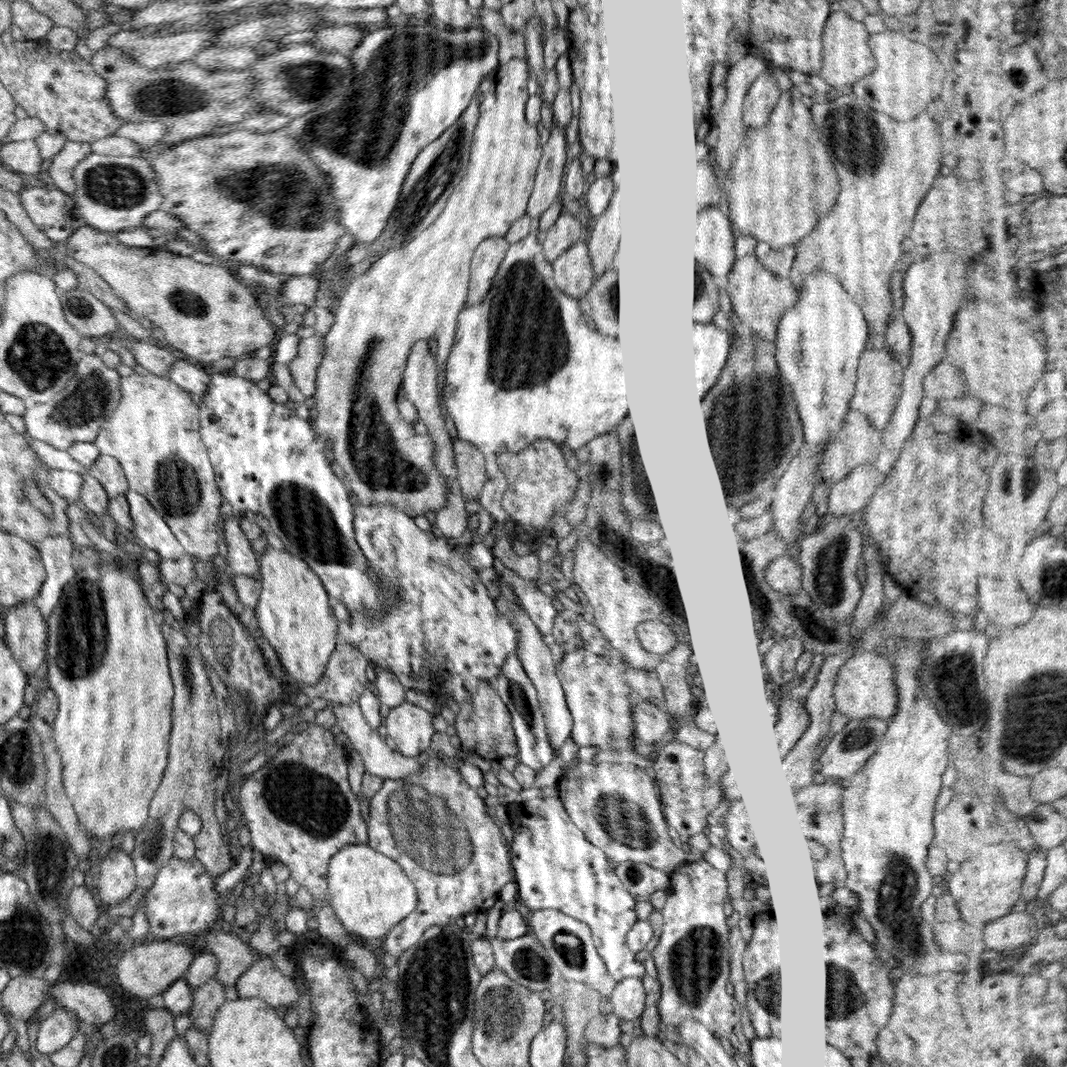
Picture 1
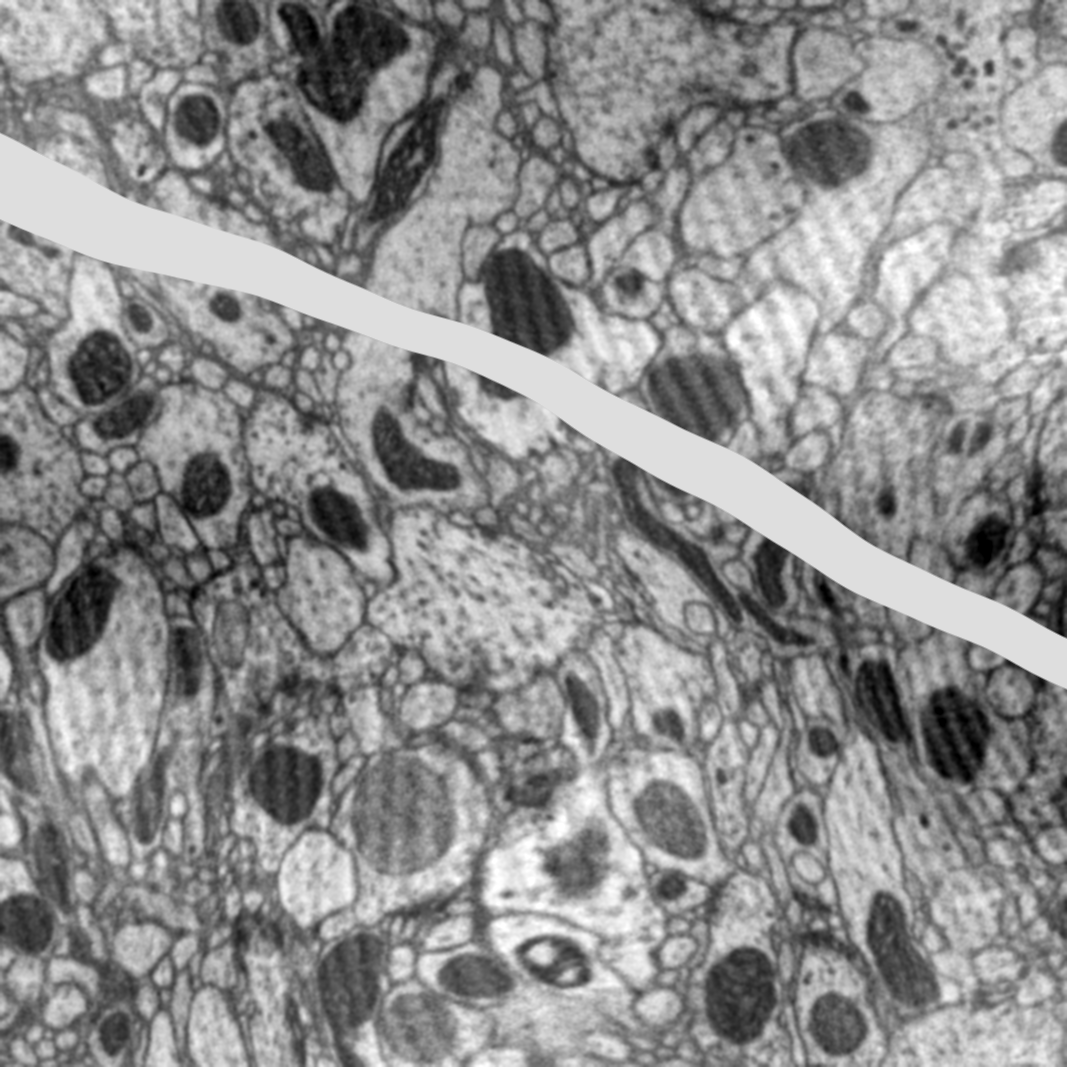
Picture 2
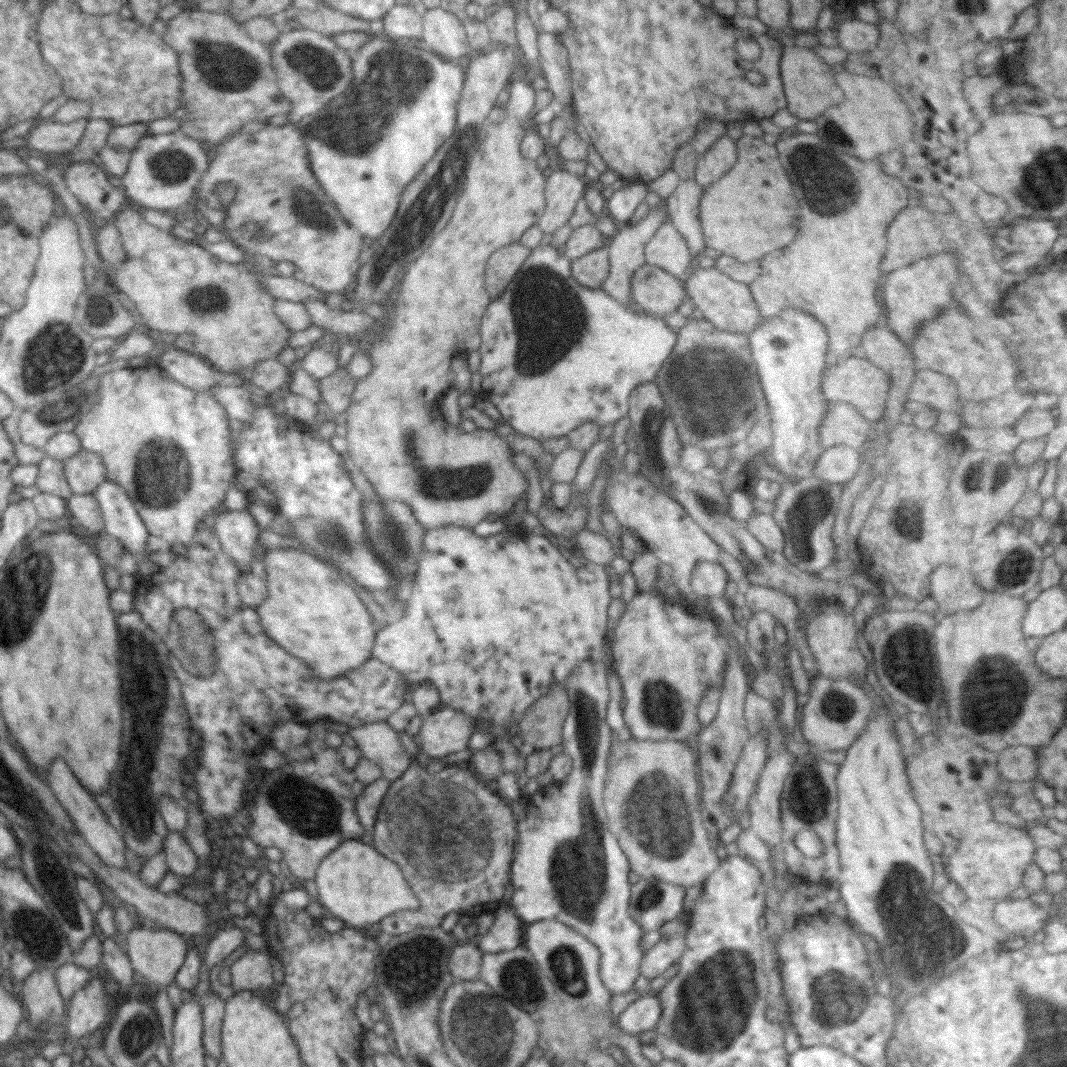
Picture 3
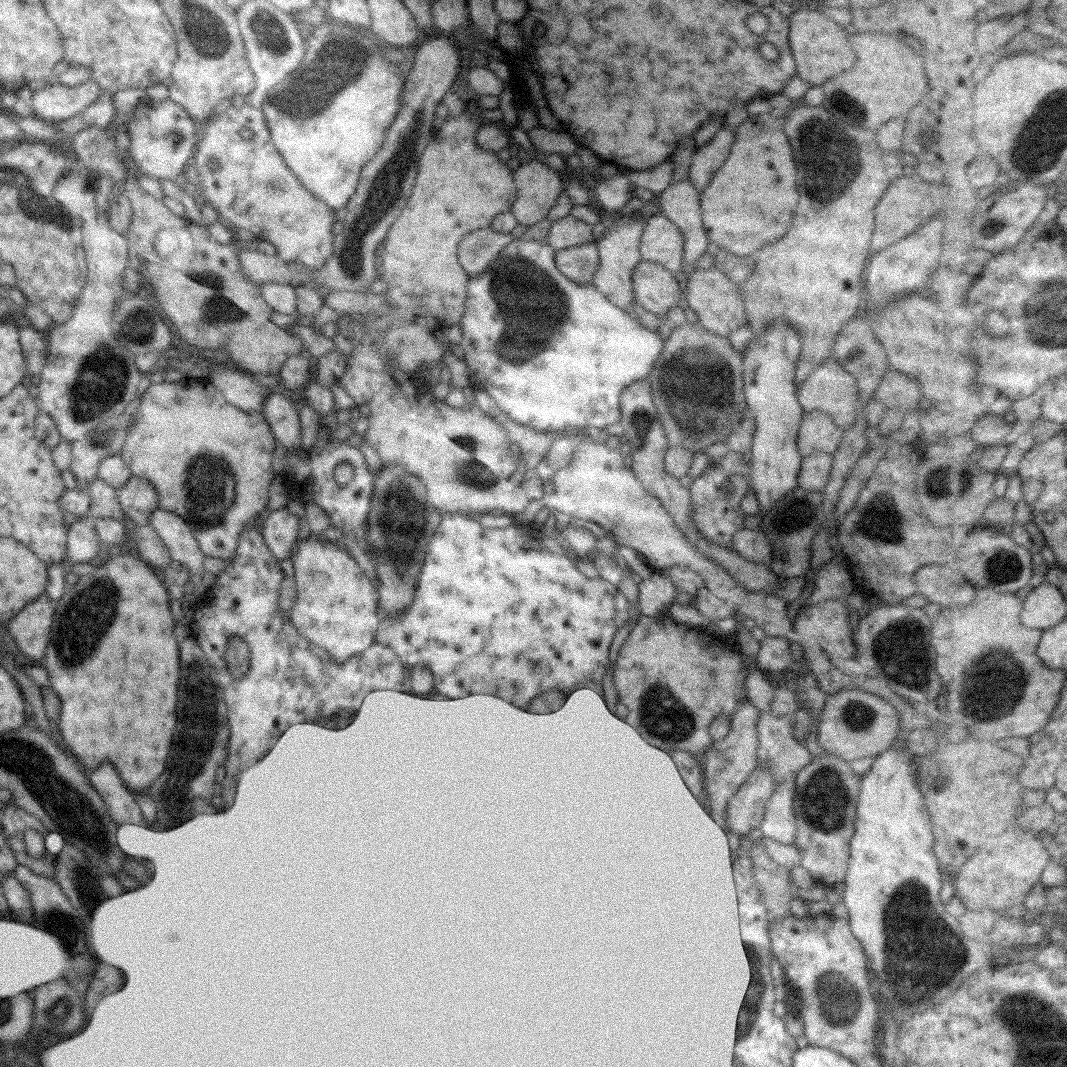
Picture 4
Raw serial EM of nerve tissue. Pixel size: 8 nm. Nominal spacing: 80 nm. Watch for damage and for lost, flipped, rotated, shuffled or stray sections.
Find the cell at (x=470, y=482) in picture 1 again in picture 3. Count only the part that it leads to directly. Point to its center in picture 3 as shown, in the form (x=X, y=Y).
(x=397, y=437)

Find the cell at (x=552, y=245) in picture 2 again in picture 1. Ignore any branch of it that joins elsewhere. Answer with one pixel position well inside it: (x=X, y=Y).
(x=564, y=233)

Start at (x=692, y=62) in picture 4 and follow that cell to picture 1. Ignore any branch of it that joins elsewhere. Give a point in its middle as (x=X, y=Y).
(x=700, y=9)

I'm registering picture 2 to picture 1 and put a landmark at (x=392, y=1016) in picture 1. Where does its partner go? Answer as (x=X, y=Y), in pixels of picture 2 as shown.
(x=309, y=1012)

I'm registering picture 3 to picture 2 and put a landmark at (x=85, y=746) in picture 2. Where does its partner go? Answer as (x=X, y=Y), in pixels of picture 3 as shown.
(x=47, y=745)

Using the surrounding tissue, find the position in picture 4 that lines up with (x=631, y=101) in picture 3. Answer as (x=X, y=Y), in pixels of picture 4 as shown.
(x=619, y=86)

